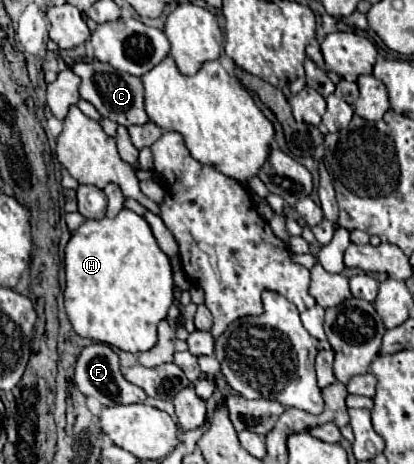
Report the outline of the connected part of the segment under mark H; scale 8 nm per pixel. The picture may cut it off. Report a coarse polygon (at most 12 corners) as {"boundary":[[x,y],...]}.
{"boundary":[[121,209],[65,247],[77,335],[129,353],[157,343],[173,271]]}

